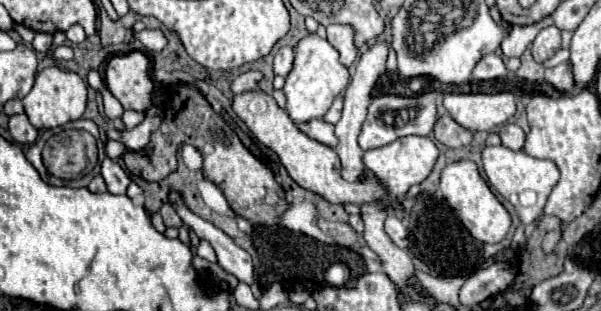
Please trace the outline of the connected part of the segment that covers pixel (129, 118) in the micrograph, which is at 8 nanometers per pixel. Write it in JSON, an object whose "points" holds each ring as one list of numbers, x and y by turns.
{"points":[[132,110,124,111,122,115,122,121,125,124,126,130,131,130,140,124,146,115,144,113,138,113]]}

